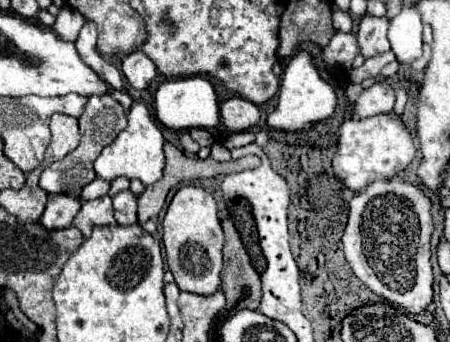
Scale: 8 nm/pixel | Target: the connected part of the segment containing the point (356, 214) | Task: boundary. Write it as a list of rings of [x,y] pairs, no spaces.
[[[401,179],[389,181],[375,181],[365,191],[355,193],[349,203],[349,221],[343,231],[343,247],[345,257],[359,277],[375,295],[383,297],[391,305],[405,309],[409,315],[421,315],[427,311],[429,303],[433,301],[433,271],[431,271],[431,249],[429,239],[433,233],[431,221],[431,201],[425,193]]]

